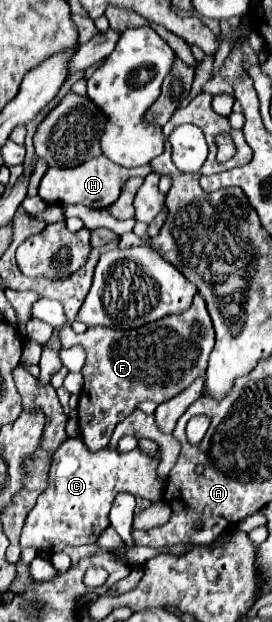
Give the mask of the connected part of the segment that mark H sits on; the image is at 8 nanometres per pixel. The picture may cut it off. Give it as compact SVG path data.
M100 154L74 168L48 168L40 182L38 196L48 204L82 204L82 206L100 210L100 208L108 208L120 198L122 186L128 178L132 176L144 178L148 172L152 172L150 164L144 164L138 168L122 168L120 164L114 164L104 154Z

